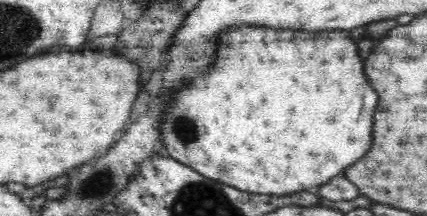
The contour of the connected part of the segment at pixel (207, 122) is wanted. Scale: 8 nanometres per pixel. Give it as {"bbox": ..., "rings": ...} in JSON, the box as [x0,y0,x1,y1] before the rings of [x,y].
{"bbox":[160,27,378,195],"rings":[[[244,27],[244,29],[226,31],[226,35],[222,35],[222,39],[218,41],[220,41],[220,61],[216,61],[216,65],[208,75],[198,77],[192,83],[184,83],[186,87],[174,91],[166,107],[166,113],[160,123],[160,137],[163,139],[165,155],[191,167],[208,179],[235,187],[240,191],[260,193],[260,195],[294,195],[300,191],[310,191],[314,187],[326,185],[330,179],[342,175],[352,163],[360,161],[368,153],[372,145],[372,125],[374,125],[378,95],[370,87],[364,75],[364,61],[358,57],[358,47],[350,39],[348,31],[306,33],[306,31],[276,31],[276,29]]]}

